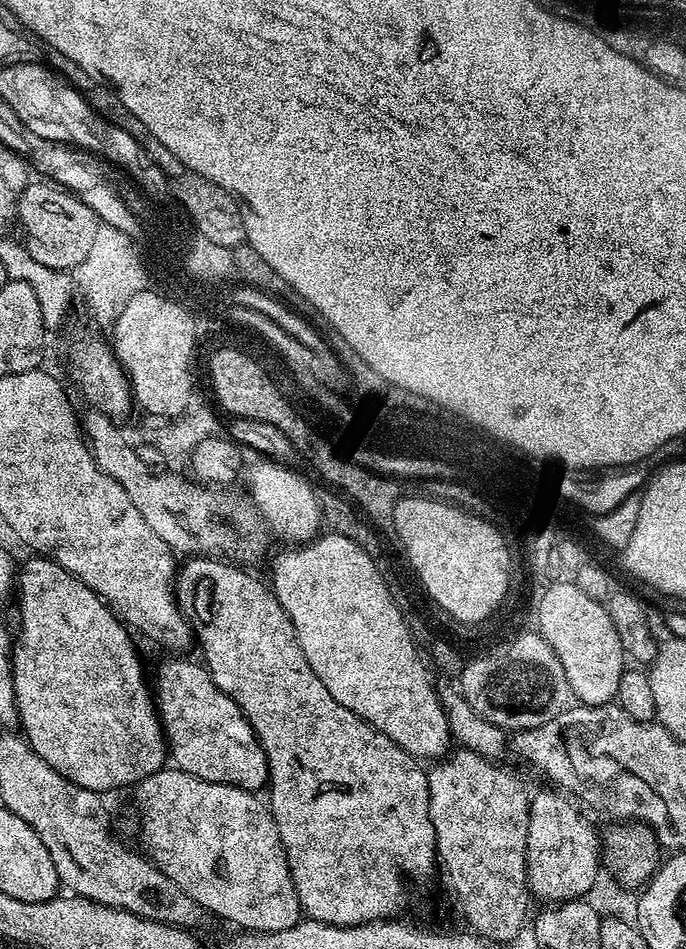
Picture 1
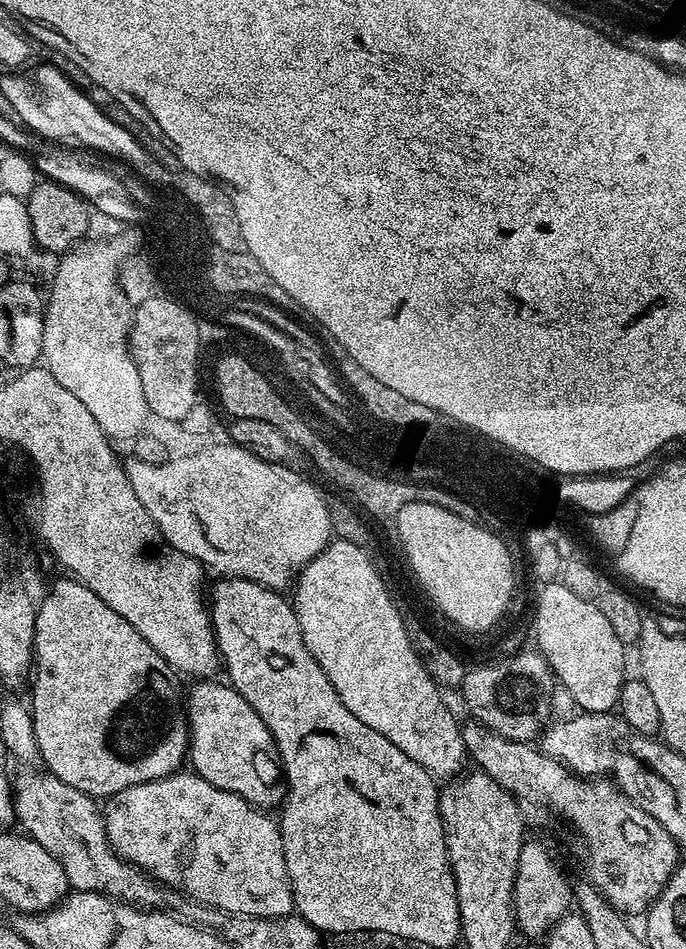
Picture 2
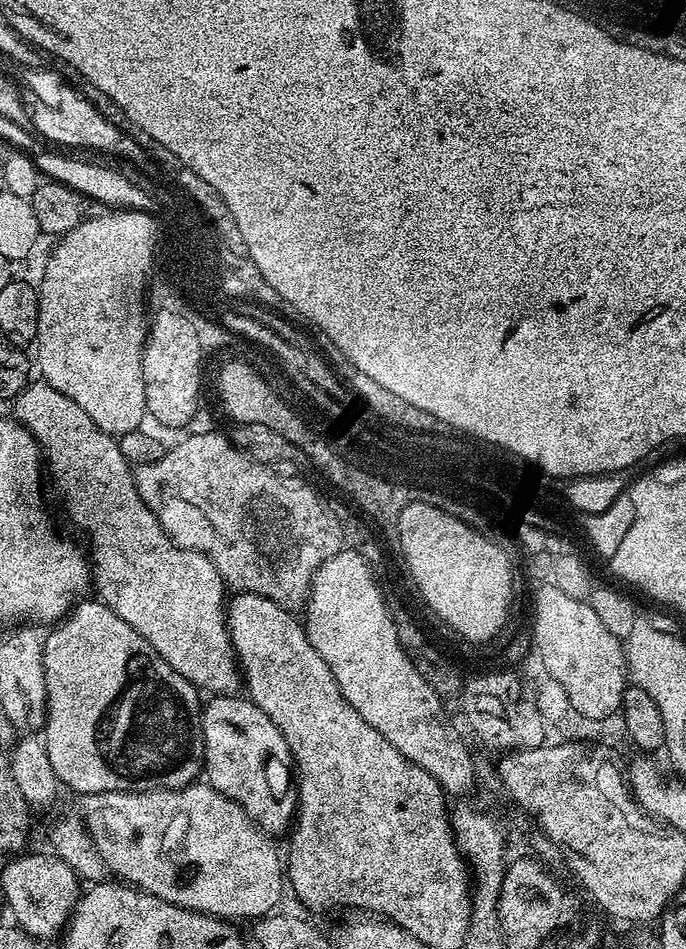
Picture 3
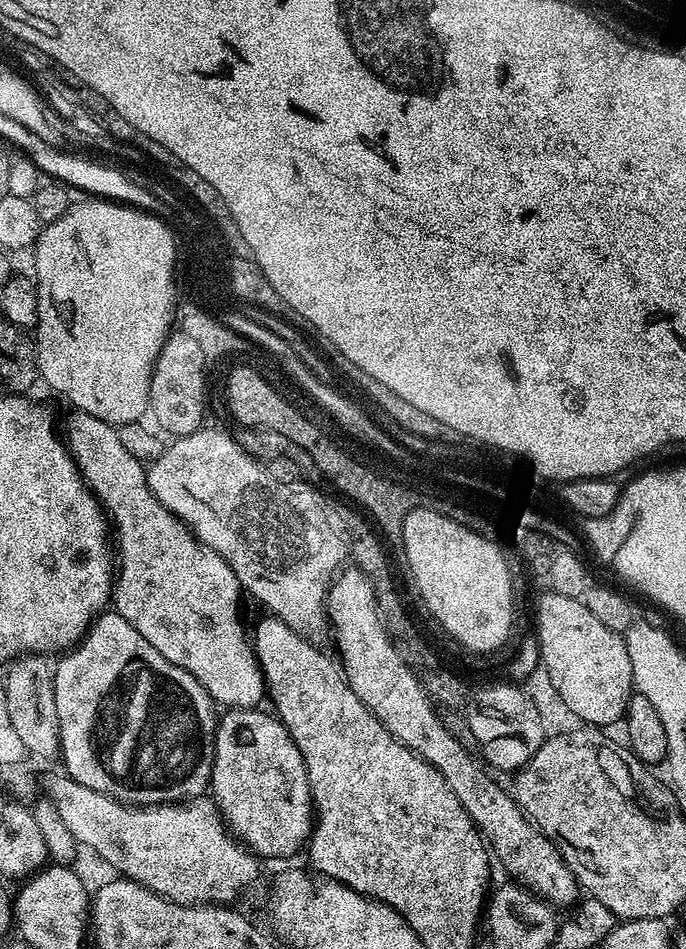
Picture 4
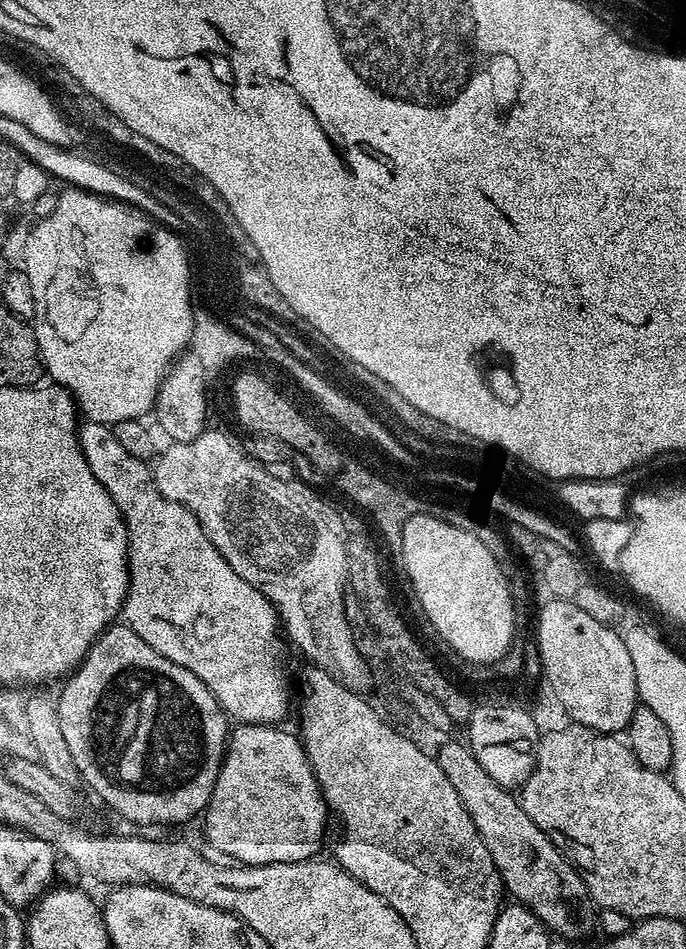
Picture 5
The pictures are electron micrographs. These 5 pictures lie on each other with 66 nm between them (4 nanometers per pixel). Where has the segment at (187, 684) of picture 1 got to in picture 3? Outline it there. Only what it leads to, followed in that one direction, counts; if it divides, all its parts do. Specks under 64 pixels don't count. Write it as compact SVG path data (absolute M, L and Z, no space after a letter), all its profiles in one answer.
M216 694L209 700L200 718L204 727L202 772L207 783L240 806L263 832L287 833L294 823L297 802L292 755L282 730L243 695Z

